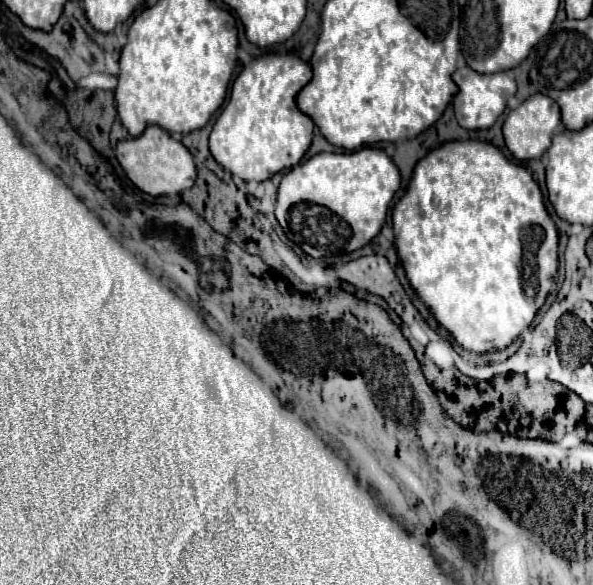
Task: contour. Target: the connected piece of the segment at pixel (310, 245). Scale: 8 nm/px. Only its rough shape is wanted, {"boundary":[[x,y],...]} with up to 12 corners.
{"boundary":[[380,148],[320,152],[274,214],[308,256],[380,232],[400,172]]}

